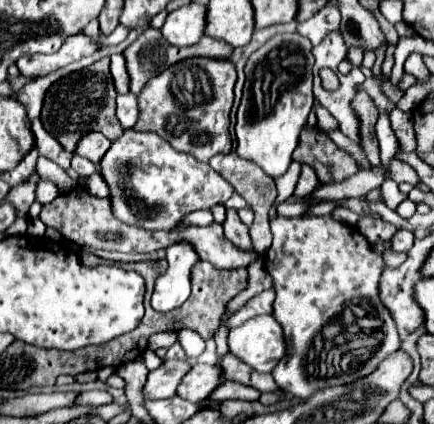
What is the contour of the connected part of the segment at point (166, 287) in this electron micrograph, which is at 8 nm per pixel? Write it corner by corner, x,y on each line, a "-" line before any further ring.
186,242
166,248
168,270
156,278
152,308
158,312
170,312
182,306
190,296
190,270
198,262
198,254

